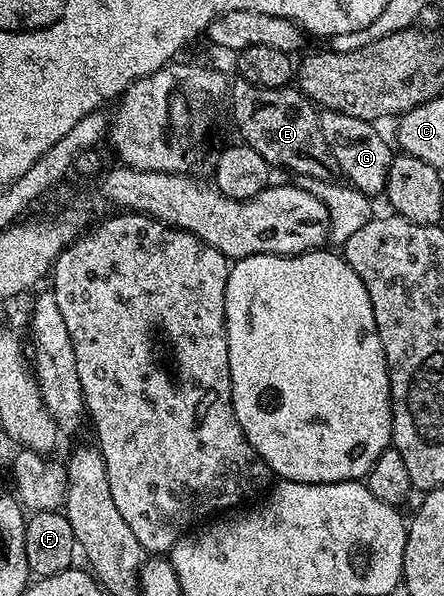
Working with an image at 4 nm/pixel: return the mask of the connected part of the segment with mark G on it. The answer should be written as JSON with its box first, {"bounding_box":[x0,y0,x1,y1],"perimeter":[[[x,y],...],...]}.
{"bounding_box":[319,109,393,198],"perimeter":[[[331,109],[319,113],[321,135],[325,135],[325,143],[333,155],[338,172],[344,173],[351,188],[359,189],[368,197],[378,198],[387,187],[389,163],[393,156],[392,142],[378,133],[376,126],[365,119],[357,119],[353,115],[335,113]]]}

